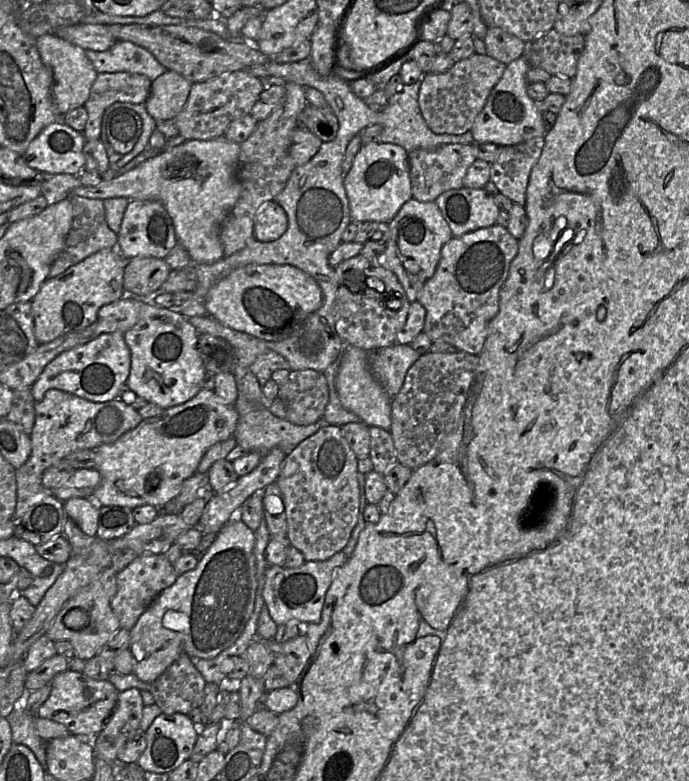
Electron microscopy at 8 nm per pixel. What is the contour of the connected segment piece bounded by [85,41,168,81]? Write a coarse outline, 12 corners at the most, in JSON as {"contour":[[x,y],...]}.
{"contour":[[117,41],[85,50],[97,73],[129,72],[151,81],[168,71],[147,49]]}

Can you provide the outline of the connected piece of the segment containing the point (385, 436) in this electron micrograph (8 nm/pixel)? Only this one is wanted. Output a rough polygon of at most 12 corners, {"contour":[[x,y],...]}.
{"contour":[[370,426],[373,470],[381,475],[398,463],[389,430]]}

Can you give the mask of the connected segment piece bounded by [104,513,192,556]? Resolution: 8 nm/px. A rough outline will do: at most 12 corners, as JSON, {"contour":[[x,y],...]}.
{"contour":[[160,513],[108,541],[109,553],[164,554],[190,527]]}

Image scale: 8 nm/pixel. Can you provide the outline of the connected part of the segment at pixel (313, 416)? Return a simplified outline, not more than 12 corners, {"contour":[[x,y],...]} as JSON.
{"contour":[[290,370],[279,387],[286,418],[309,425],[324,417],[323,372]]}

